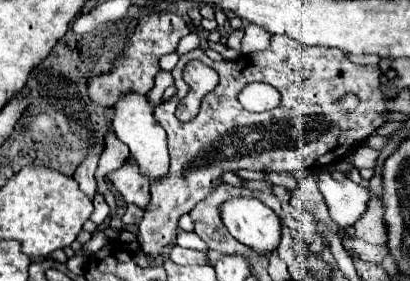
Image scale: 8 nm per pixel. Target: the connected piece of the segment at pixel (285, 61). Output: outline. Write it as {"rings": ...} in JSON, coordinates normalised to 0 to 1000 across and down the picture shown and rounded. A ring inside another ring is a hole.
{"rings":[[[666,128],[661,164],[651,178],[622,185],[622,192],[607,192],[607,199],[588,199],[583,214],[568,214],[568,221],[520,221],[500,199],[500,185],[490,171],[466,178],[461,192],[441,199],[437,228],[422,242],[422,270],[432,285],[427,292],[432,335],[412,349],[407,363],[393,363],[388,377],[373,384],[383,434],[407,470],[417,591],[412,591],[412,612],[402,626],[368,641],[363,733],[359,733],[359,754],[354,754],[354,769],[339,797],[344,890],[354,904],[383,918],[388,940],[398,932],[398,875],[412,868],[412,861],[427,861],[427,826],[437,811],[437,797],[432,797],[437,769],[451,762],[451,754],[466,754],[480,719],[500,712],[524,676],[524,662],[544,655],[544,619],[549,612],[578,612],[578,605],[724,612],[724,605],[798,591],[807,577],[832,569],[846,541],[890,512],[890,498],[910,477],[910,463],[934,434],[929,399],[944,399],[944,377],[939,377],[944,349],[924,320],[929,249],[924,249],[920,228],[900,228],[900,235],[861,228],[851,214],[851,199],[827,171],[739,164],[734,149],[720,149],[715,135],[700,135],[700,128]],[[466,214],[490,214],[495,228],[510,228],[534,263],[534,299],[529,299],[524,320],[500,335],[500,349],[490,356],[490,399],[480,406],[480,420],[446,441],[427,420],[427,377],[461,327],[461,299],[446,285],[446,249]],[[612,292],[646,292],[646,299],[671,306],[685,335],[685,370],[671,391],[651,391],[651,399],[637,399],[637,406],[602,399],[583,370],[578,342]],[[841,327],[861,327],[880,356],[880,370],[856,399],[832,399],[817,377],[822,356]]]}

